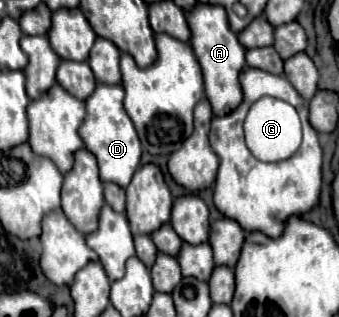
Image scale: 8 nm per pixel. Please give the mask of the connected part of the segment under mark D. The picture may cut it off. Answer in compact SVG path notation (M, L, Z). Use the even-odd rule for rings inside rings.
M99 83L97 89L93 91L93 97L85 101L87 115L79 127L79 135L85 141L85 147L97 157L101 181L103 183L111 181L111 183L117 183L119 187L127 187L131 183L133 173L141 165L141 153L143 153L133 121L123 109L123 97L125 97L125 91L121 85Z

